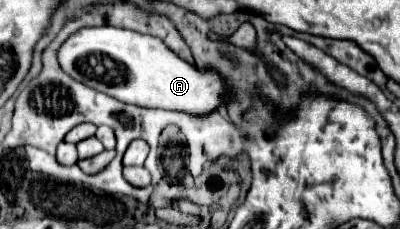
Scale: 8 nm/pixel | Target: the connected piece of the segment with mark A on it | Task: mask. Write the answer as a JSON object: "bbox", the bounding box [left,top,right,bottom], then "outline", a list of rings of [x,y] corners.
{"bbox":[58,25,226,115],"outline":[[[112,25],[82,27],[72,33],[58,49],[58,63],[72,79],[114,99],[140,107],[176,109],[204,115],[216,109],[224,101],[226,93],[222,79],[214,71],[192,67],[152,35]]]}

